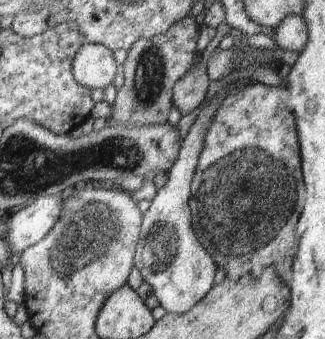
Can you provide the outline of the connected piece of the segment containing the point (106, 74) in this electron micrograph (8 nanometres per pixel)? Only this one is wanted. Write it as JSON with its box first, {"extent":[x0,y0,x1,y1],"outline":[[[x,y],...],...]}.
{"extent":[72,43,116,90],"outline":[[[85,43],[72,60],[74,80],[92,90],[104,90],[113,84],[116,70],[113,52],[100,44]]]}

